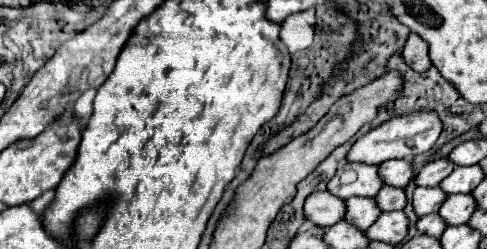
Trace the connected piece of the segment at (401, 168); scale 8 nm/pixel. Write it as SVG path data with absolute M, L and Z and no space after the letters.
M387 160L379 164L379 176L383 184L403 188L413 178L413 168L409 160Z

